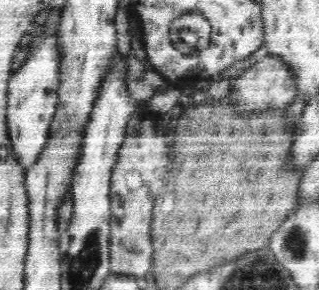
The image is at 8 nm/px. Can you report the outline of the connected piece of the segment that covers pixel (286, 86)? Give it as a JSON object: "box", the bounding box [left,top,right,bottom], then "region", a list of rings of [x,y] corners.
{"box":[231,53,300,109],"region":[[[268,53],[261,61],[249,67],[235,81],[231,91],[236,91],[237,99],[245,109],[261,109],[261,107],[289,106],[300,93],[299,74],[293,70],[288,59],[277,54]]]}

